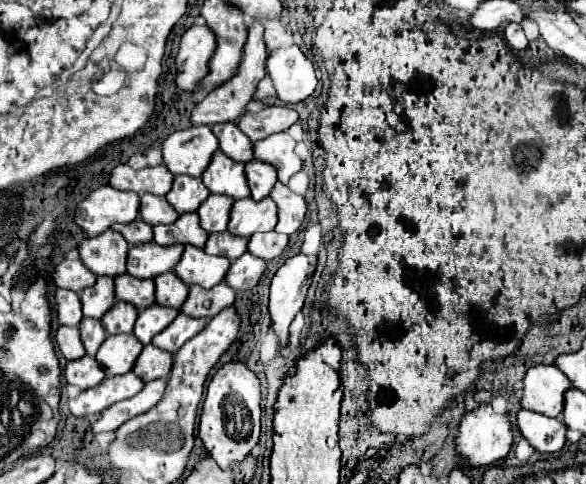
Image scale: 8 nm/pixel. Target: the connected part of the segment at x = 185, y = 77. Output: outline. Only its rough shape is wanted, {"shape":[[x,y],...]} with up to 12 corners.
{"shape":[[193,24],[181,38],[177,86],[195,90],[209,74],[215,32]]}

